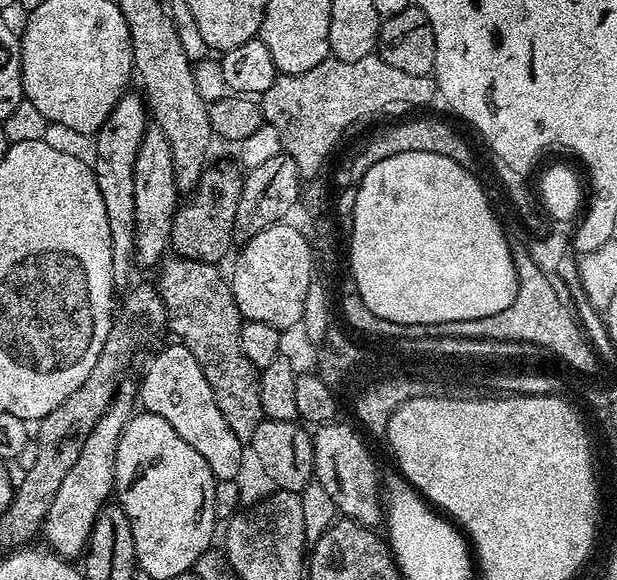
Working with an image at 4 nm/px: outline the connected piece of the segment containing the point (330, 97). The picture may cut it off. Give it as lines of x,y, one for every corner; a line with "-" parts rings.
331,56
316,64
316,68
308,68
308,72
279,74
272,88
261,94
260,105
264,122
276,128
283,151
296,162
301,177
309,180
323,173
326,157
349,126
385,114
406,116
417,111
417,106
428,105
433,98
433,77
412,76
401,68
392,68
392,64
384,64
377,56
351,62

